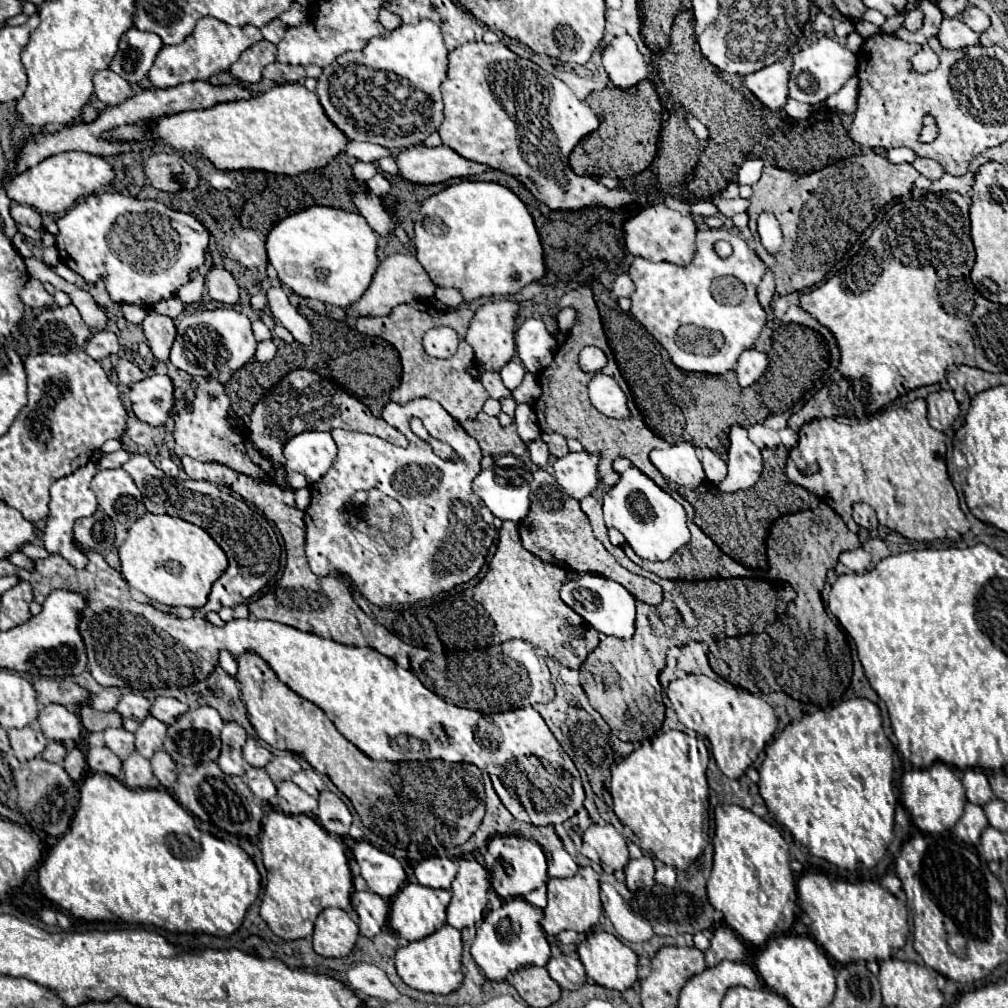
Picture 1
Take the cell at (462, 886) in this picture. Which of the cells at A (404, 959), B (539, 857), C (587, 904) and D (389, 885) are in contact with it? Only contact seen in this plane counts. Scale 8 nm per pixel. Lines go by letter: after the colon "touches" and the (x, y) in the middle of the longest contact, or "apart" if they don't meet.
A: touches (452, 926)
B: touches (489, 880)
C: apart
D: apart

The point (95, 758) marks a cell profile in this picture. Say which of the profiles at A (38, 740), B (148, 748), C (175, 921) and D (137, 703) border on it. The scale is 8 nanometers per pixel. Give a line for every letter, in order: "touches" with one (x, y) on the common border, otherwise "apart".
A: apart
B: apart
C: touches (108, 775)
D: apart

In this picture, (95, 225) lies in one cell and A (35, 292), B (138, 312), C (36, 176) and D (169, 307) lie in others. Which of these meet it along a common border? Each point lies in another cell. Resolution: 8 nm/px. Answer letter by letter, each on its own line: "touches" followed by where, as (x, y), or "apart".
A: apart
B: touches (133, 304)
C: touches (77, 202)
D: touches (160, 300)

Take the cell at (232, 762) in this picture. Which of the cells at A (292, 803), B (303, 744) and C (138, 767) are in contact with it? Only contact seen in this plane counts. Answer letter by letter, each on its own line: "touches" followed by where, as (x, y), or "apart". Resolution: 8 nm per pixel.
A: apart
B: apart
C: apart

